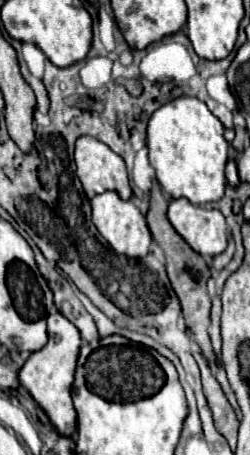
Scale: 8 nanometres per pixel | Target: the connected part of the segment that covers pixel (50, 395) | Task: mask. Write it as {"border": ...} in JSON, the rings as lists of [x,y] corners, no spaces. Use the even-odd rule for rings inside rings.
{"border":[[[60,312],[49,314],[46,318],[50,340],[38,352],[32,352],[26,364],[18,372],[18,380],[24,390],[38,402],[38,406],[48,414],[52,426],[60,436],[74,436],[76,432],[76,410],[72,404],[72,384],[76,372],[76,360],[80,350],[80,332],[78,328],[64,318]]]}

